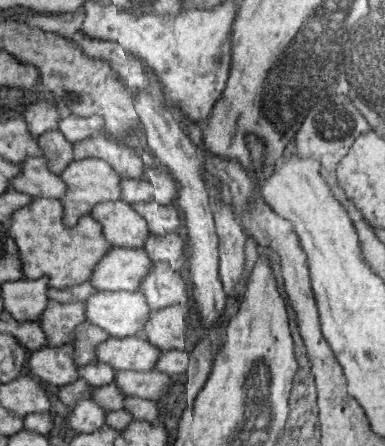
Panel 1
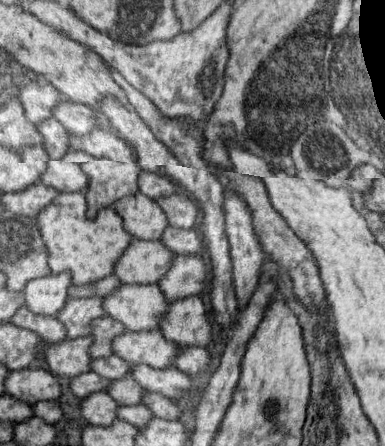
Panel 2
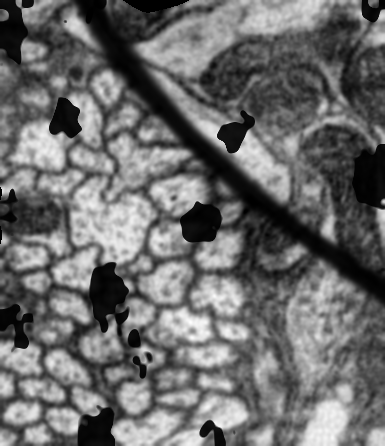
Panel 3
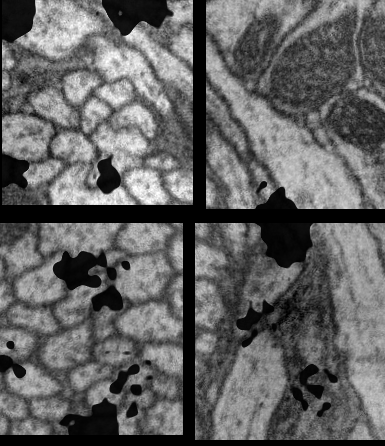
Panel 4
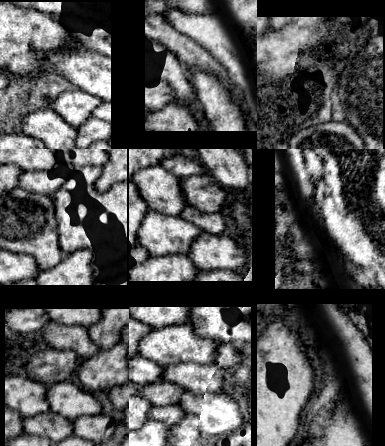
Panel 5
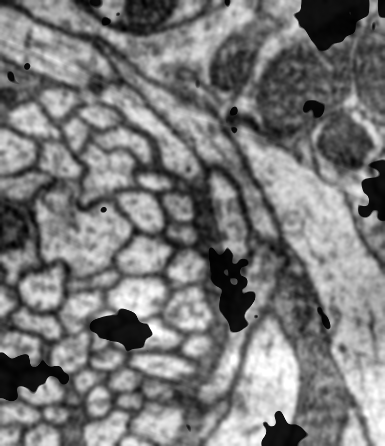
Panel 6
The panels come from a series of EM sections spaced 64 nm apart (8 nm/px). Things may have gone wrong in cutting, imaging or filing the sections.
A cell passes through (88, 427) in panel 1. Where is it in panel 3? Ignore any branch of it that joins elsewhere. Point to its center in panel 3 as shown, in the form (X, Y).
(133, 398)

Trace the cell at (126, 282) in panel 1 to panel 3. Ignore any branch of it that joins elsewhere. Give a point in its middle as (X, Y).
(165, 239)

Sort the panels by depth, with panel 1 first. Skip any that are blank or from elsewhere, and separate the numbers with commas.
1, 2, 6, 4, 5, 3

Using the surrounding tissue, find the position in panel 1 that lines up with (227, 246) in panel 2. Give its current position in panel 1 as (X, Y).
(213, 224)

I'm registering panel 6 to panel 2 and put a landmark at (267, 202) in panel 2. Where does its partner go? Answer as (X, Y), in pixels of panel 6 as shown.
(256, 196)

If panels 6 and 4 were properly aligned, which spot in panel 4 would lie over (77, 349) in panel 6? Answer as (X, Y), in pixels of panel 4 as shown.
(66, 342)

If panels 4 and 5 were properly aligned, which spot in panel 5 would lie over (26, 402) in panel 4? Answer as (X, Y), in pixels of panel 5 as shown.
(62, 422)

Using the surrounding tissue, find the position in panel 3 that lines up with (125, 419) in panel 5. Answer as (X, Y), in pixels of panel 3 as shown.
(108, 399)

